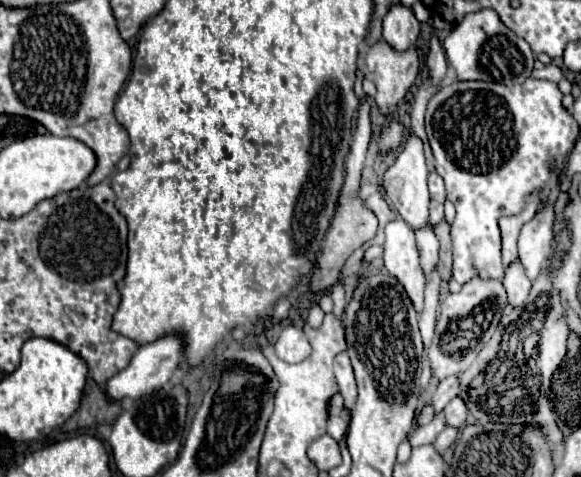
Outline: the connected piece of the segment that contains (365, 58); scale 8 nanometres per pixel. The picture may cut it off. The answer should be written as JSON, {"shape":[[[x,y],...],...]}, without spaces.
{"shape":[[[384,40],[376,42],[368,52],[362,52],[358,56],[358,68],[364,72],[364,76],[368,80],[374,82],[376,86],[376,106],[380,110],[382,116],[386,114],[394,114],[398,108],[398,102],[406,96],[408,88],[414,84],[416,76],[418,76],[418,68],[420,68],[420,60],[416,54],[416,48],[410,48],[406,52],[394,52],[394,48],[390,48]]]}

